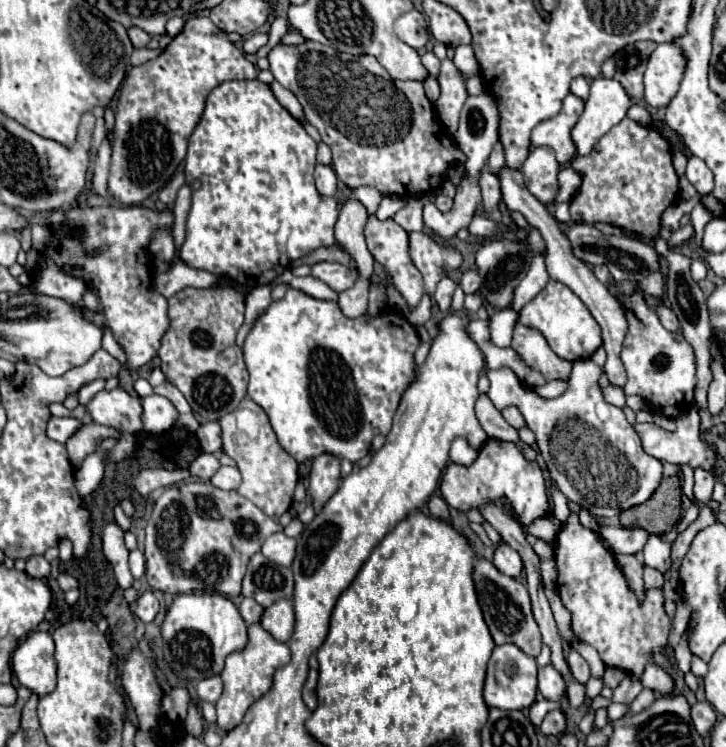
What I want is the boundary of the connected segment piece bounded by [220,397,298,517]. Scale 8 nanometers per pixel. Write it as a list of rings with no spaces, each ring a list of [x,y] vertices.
[[[244,397],[236,411],[220,419],[220,427],[224,441],[222,449],[238,463],[238,469],[242,473],[242,485],[238,487],[238,493],[250,499],[268,517],[280,517],[282,513],[286,513],[292,505],[294,487],[298,483],[298,463],[280,447],[264,409],[252,399]]]

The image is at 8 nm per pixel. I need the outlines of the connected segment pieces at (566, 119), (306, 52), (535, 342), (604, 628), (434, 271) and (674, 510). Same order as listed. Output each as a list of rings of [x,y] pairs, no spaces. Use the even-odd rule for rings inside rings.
[[[570,93],[564,99],[562,111],[558,115],[534,127],[530,139],[532,147],[542,147],[542,145],[552,147],[556,153],[556,161],[560,163],[560,167],[564,167],[576,155],[576,149],[572,147],[570,131],[576,125],[576,119],[582,115],[582,109],[584,109],[584,101],[576,99],[576,95]]]
[[[304,41],[302,45],[278,43],[268,51],[268,61],[274,79],[296,95],[306,121],[318,129],[322,141],[332,149],[332,167],[338,179],[350,189],[372,185],[384,195],[418,197],[438,189],[450,163],[464,161],[450,133],[444,133],[440,123],[436,123],[432,103],[426,99],[422,83],[388,77],[388,71],[372,55],[338,53],[322,43]]]
[[[516,323],[512,349],[520,355],[520,359],[530,369],[542,373],[542,377],[546,381],[554,381],[554,379],[566,381],[570,377],[572,361],[566,361],[566,359],[558,357],[548,347],[544,335],[538,329],[534,329],[534,327],[526,327],[522,323]]]
[[[572,513],[556,537],[556,563],[558,563],[558,591],[562,603],[572,611],[572,631],[582,643],[592,645],[604,665],[624,669],[640,677],[648,663],[660,665],[666,671],[674,669],[672,657],[666,653],[670,619],[664,611],[662,589],[648,589],[640,601],[628,587],[622,571],[616,567],[612,551],[608,551],[600,535],[580,525]]]
[[[410,233],[410,255],[424,275],[426,293],[430,297],[434,295],[438,281],[462,265],[462,253],[456,247],[442,245],[426,233]]]
[[[668,477],[660,483],[660,487],[646,503],[622,511],[620,523],[624,527],[644,527],[648,533],[664,535],[682,517],[680,495],[680,479]]]

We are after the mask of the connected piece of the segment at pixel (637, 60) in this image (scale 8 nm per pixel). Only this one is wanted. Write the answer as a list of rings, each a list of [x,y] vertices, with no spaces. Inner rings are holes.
[[[638,41],[626,45],[602,65],[602,75],[606,79],[616,79],[618,83],[622,83],[630,99],[642,101],[644,99],[642,75],[646,71],[648,57],[652,55],[654,49],[656,49],[654,41]]]

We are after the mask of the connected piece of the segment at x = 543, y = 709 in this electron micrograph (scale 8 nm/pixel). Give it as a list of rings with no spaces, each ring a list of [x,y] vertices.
[[[538,699],[538,701],[534,701],[532,707],[530,707],[530,721],[538,727],[538,725],[542,723],[544,715],[546,715],[548,711],[552,711],[552,709],[560,709],[561,704],[562,701],[548,701],[548,699]]]

